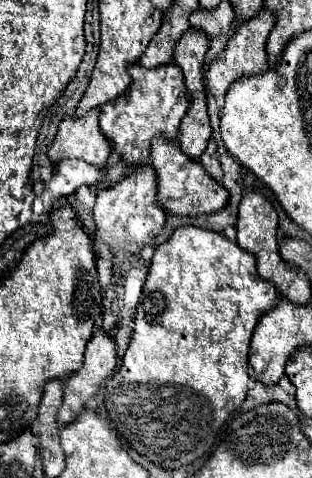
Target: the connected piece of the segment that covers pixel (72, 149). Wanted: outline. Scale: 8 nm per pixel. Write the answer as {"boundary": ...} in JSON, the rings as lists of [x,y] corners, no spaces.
{"boundary":[[[90,109],[84,117],[66,115],[58,125],[52,145],[48,147],[48,157],[54,163],[76,157],[90,165],[104,167],[112,145],[98,127],[98,115],[98,109]]]}

